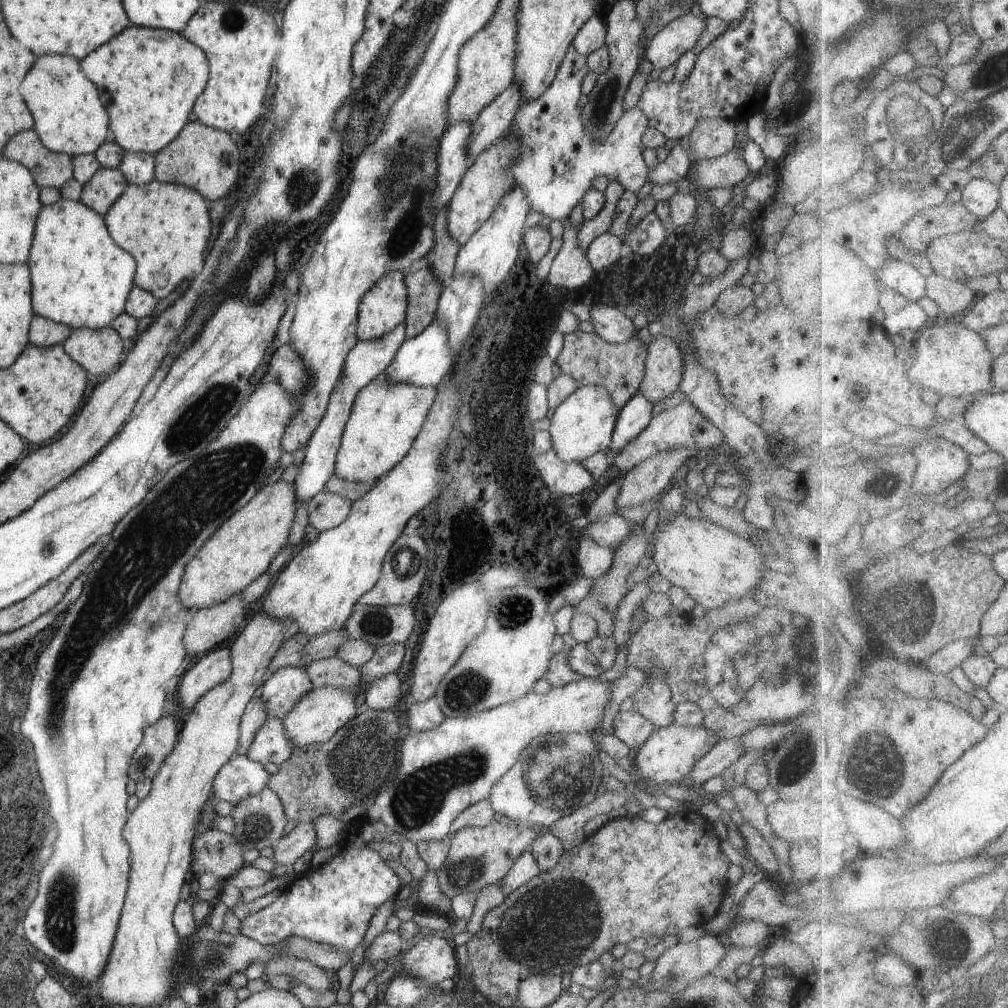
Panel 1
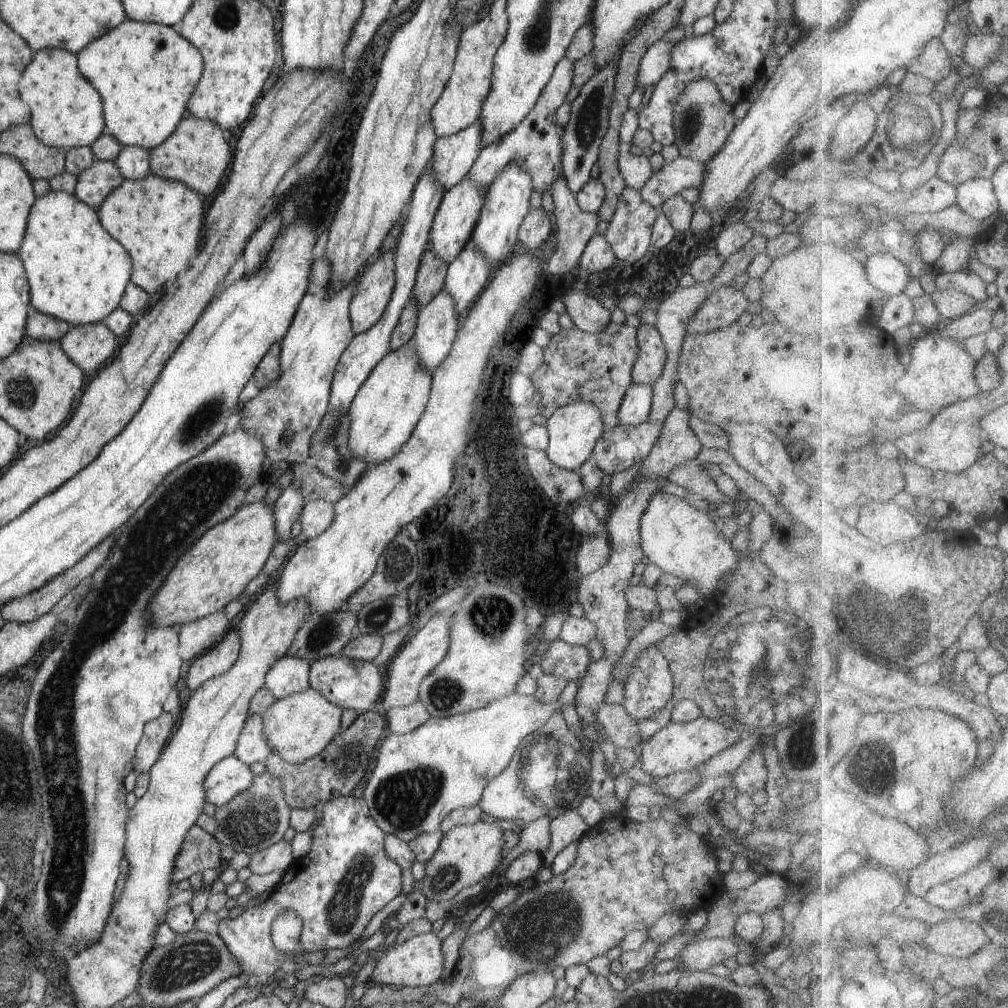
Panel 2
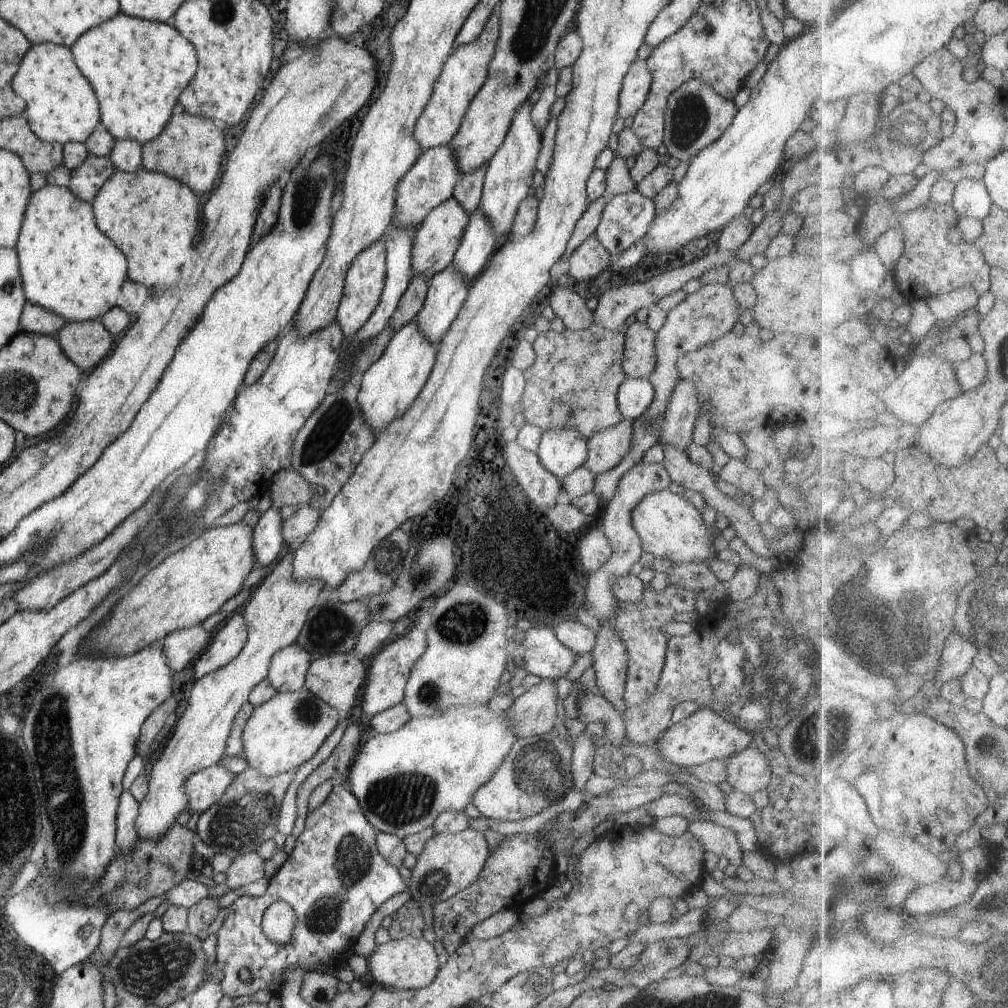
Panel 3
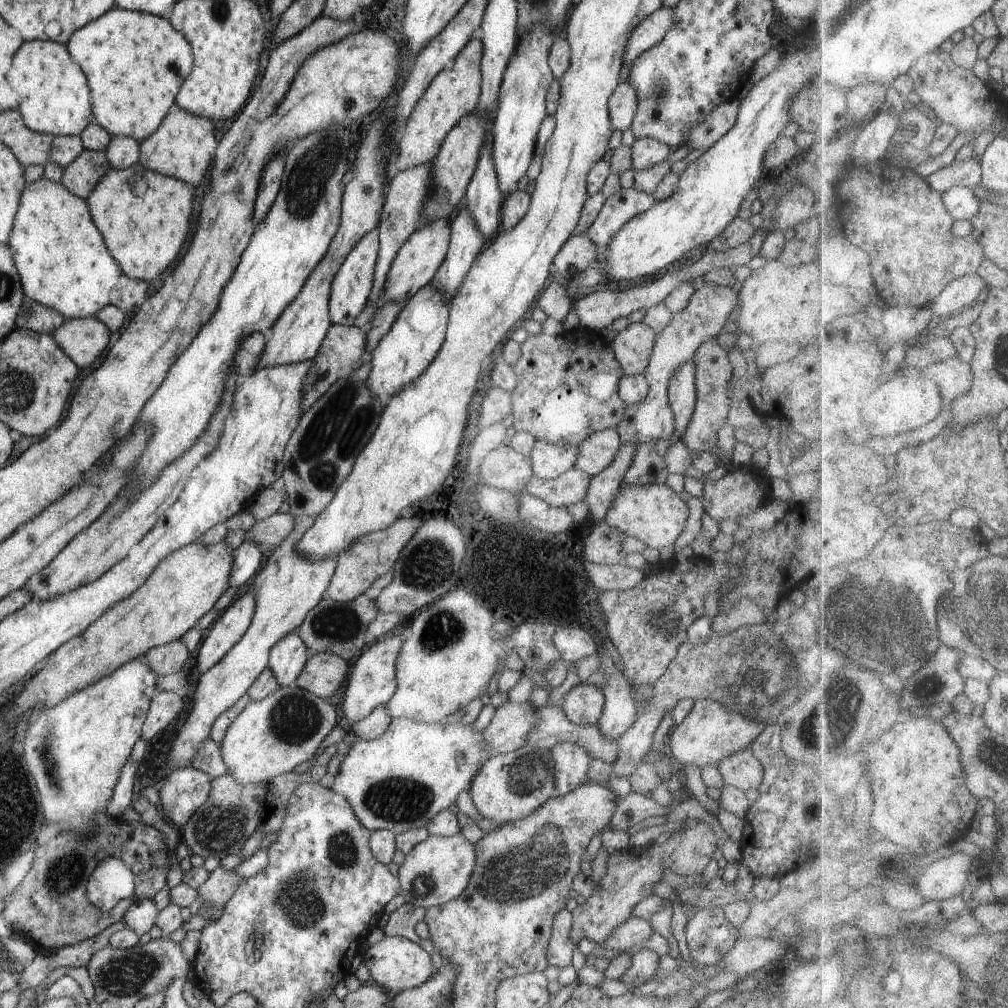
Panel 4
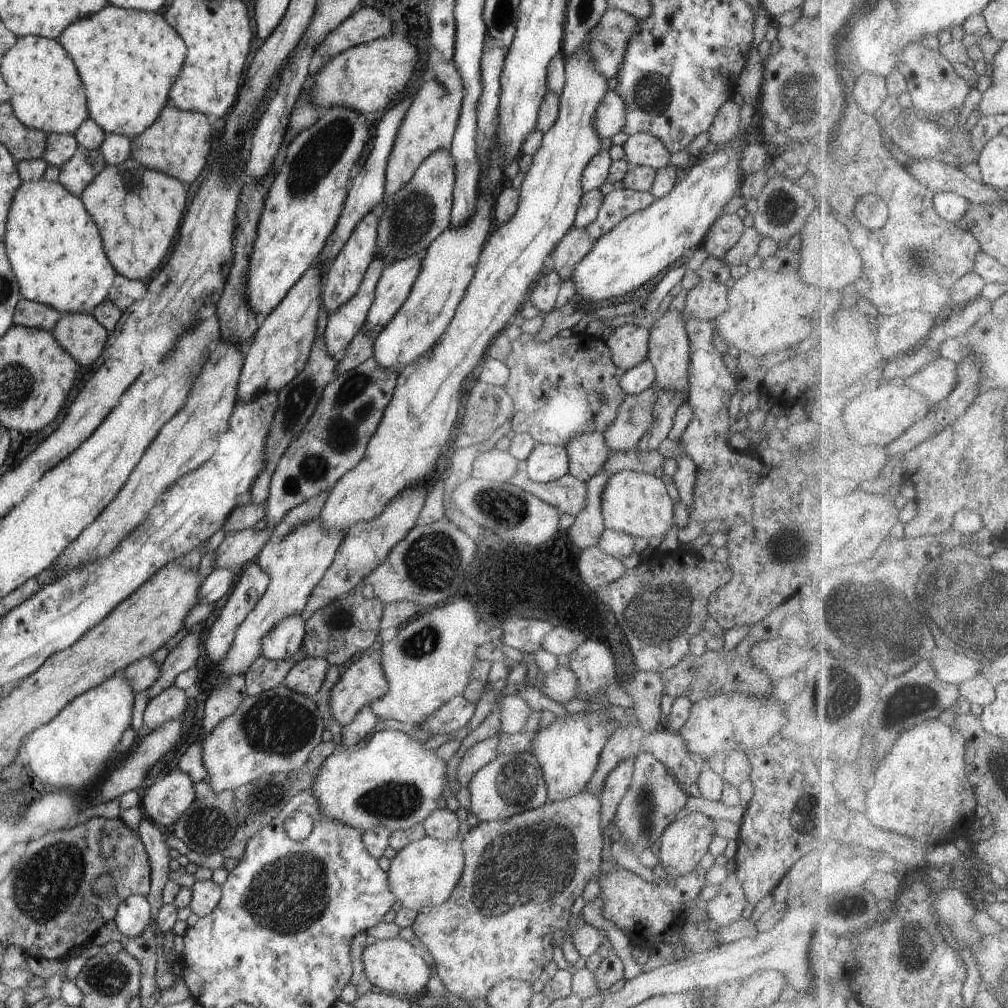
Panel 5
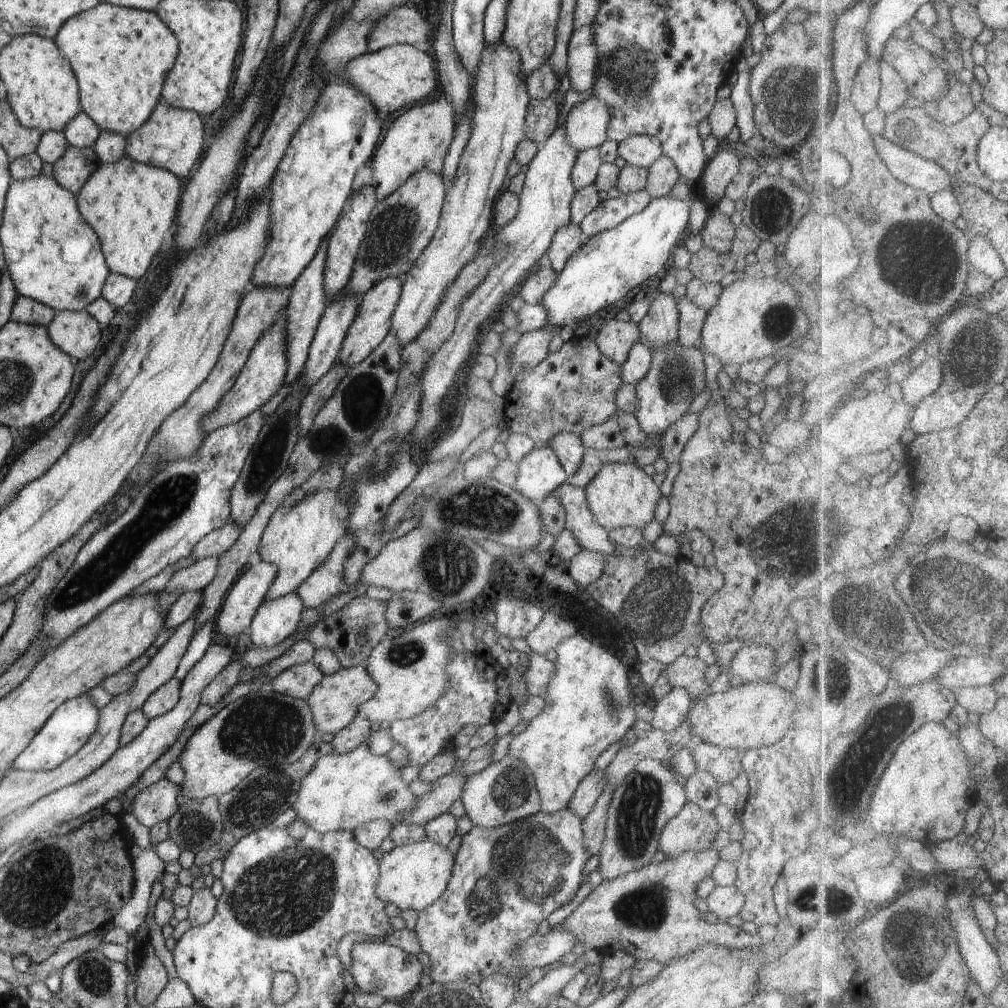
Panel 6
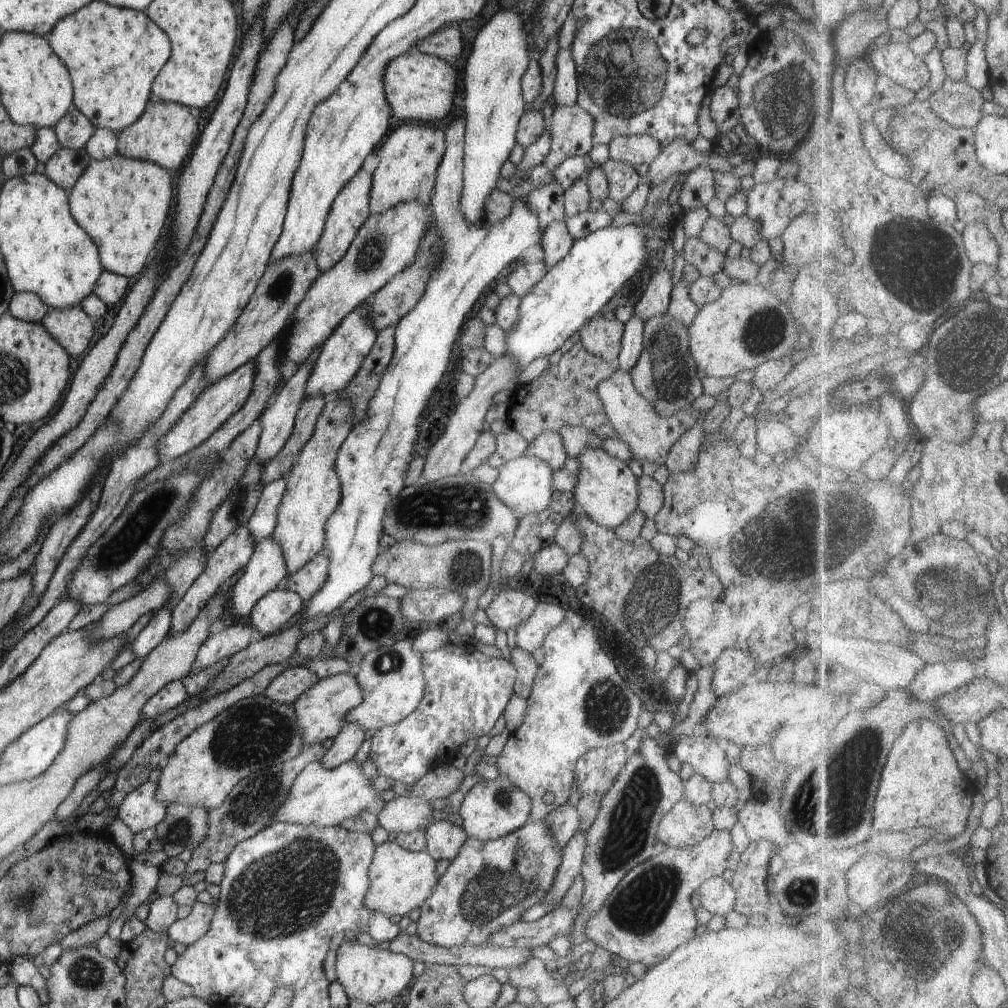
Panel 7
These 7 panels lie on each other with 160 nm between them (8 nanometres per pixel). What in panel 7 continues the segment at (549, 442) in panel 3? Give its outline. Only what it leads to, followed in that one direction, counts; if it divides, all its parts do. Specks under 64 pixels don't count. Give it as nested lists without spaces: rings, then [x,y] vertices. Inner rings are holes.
[[[521,457],[506,461],[499,469],[498,478],[491,484],[492,492],[518,516],[539,513],[550,504],[555,488],[552,484],[553,468],[536,457]]]

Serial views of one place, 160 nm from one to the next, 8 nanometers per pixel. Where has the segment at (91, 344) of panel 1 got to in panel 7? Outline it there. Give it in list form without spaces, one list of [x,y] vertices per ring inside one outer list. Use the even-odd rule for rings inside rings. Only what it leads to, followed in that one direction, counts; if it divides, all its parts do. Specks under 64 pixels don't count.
[[[80,305],[65,309],[50,308],[41,323],[70,356],[80,356],[94,336],[95,320]]]

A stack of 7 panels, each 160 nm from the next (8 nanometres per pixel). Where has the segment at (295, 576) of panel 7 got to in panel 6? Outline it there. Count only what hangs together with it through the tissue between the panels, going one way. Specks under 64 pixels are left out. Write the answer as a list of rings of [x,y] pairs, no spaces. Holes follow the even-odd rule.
[[[348,532],[334,546],[329,558],[320,564],[319,570],[314,570],[302,586],[298,586],[295,594],[300,598],[305,608],[317,608],[332,600],[334,596],[348,591],[349,585],[344,582],[344,562],[356,548],[356,536]]]

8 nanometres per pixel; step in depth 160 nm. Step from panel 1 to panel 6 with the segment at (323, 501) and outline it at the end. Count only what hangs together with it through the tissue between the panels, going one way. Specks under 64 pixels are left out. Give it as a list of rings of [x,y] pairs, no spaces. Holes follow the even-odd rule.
[[[220,556],[198,560],[189,568],[176,572],[168,580],[164,593],[167,595],[167,592],[174,592],[174,590],[183,593],[204,591],[216,577],[218,566],[220,566]]]

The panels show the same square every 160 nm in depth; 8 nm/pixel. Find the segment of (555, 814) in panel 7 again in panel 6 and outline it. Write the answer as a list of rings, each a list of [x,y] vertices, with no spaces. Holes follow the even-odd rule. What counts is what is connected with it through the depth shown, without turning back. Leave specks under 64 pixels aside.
[[[594,770],[578,786],[567,809],[574,810],[578,818],[584,819],[594,808],[606,785],[606,770]]]

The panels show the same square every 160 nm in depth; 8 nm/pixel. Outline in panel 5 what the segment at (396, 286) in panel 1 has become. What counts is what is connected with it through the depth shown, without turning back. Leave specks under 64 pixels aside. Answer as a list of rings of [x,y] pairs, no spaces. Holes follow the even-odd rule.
[[[368,212],[352,230],[352,234],[342,250],[339,251],[338,256],[328,266],[325,272],[325,280],[322,289],[322,304],[326,308],[327,314],[336,312],[342,304],[346,304],[360,288],[362,280],[370,267],[370,262],[376,254],[376,246],[378,246],[378,212]]]

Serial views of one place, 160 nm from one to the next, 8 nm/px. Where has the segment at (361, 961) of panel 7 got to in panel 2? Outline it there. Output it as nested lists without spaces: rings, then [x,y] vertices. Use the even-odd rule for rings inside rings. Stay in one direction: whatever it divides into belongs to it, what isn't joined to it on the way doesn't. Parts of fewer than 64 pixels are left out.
[[[432,933],[414,936],[402,942],[391,942],[390,950],[386,950],[378,962],[369,967],[370,980],[373,985],[391,985],[393,988],[430,987],[443,978],[444,956],[442,955],[442,940]]]

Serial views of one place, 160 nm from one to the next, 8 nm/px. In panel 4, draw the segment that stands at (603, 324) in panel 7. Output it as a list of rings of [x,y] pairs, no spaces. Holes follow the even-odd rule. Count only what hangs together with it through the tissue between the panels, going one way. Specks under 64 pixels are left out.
[[[632,323],[609,344],[625,375],[637,375],[648,366],[658,335],[644,323]]]

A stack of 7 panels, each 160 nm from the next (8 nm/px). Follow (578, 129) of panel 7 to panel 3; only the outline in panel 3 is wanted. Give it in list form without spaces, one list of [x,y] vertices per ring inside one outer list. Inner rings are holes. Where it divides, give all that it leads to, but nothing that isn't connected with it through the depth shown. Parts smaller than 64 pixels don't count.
[[[635,60],[628,69],[619,94],[620,118],[632,118],[646,100],[651,85],[650,69],[647,60]]]

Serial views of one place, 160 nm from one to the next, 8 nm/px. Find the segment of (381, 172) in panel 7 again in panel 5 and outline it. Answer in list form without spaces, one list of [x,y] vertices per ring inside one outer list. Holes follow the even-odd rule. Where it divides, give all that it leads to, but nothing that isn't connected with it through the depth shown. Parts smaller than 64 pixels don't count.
[[[432,48],[426,54],[426,64],[422,67],[422,82],[414,90],[412,104],[402,120],[396,144],[390,152],[386,166],[386,195],[394,195],[414,176],[418,166],[436,150],[448,150],[454,140],[460,110],[464,104],[462,78],[454,66],[454,58],[444,62]]]

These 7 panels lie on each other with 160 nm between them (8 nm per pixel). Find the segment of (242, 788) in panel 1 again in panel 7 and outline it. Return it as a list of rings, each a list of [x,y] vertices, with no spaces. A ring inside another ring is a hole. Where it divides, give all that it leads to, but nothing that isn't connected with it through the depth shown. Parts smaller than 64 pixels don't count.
[[[144,781],[119,801],[117,817],[134,834],[156,826],[166,816],[168,805],[155,799],[156,791],[157,784]]]

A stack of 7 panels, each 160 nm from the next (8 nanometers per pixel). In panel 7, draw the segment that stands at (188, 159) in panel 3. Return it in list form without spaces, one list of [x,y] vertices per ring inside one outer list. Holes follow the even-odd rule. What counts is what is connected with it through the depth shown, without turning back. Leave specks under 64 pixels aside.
[[[149,100],[141,117],[117,133],[117,152],[128,158],[153,162],[174,173],[187,161],[199,133],[197,114],[186,105]]]

